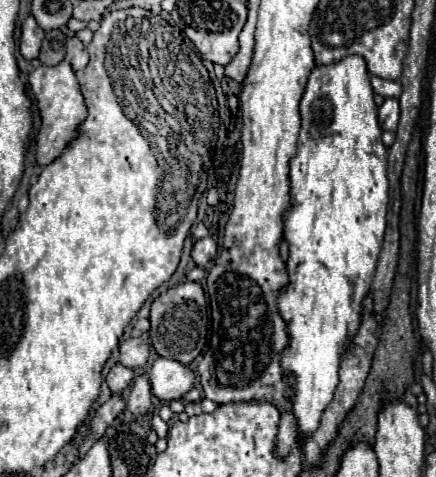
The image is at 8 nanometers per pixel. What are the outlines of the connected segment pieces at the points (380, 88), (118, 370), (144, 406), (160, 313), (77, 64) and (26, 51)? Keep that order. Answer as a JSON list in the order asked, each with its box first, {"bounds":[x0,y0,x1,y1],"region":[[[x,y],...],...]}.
[{"bounds":[370,76,402,98],"region":[[[370,76],[370,82],[372,82],[374,92],[380,94],[382,98],[398,98],[400,92],[402,92],[398,80],[384,80],[384,78],[378,78],[378,76]]]},{"bounds":[106,362,134,392],"region":[[[118,362],[118,364],[114,364],[110,368],[110,372],[106,376],[106,382],[108,382],[108,386],[110,386],[112,392],[122,392],[122,390],[126,390],[130,386],[132,378],[134,378],[134,372]]]},{"bounds":[128,376,152,414],"region":[[[138,376],[130,388],[130,396],[128,396],[128,410],[132,414],[146,414],[148,408],[152,406],[150,404],[150,398],[152,398],[152,390],[150,390],[150,382],[148,382],[148,376]]]},{"bounds":[150,282,208,364],"region":[[[184,282],[168,288],[152,302],[150,324],[152,324],[150,340],[156,354],[162,358],[176,360],[180,364],[190,364],[202,352],[206,342],[208,314],[206,314],[206,296],[202,286],[196,282]]]},{"bounds":[66,36,88,70],"region":[[[72,36],[68,42],[66,42],[66,52],[68,52],[68,62],[72,64],[74,70],[80,70],[88,64],[88,52],[86,52],[86,46],[76,38]]]},{"bounds":[20,16,44,60],"region":[[[28,16],[22,24],[22,34],[20,34],[20,54],[24,56],[24,60],[38,58],[42,38],[44,38],[44,30],[38,26],[34,16]]]}]

